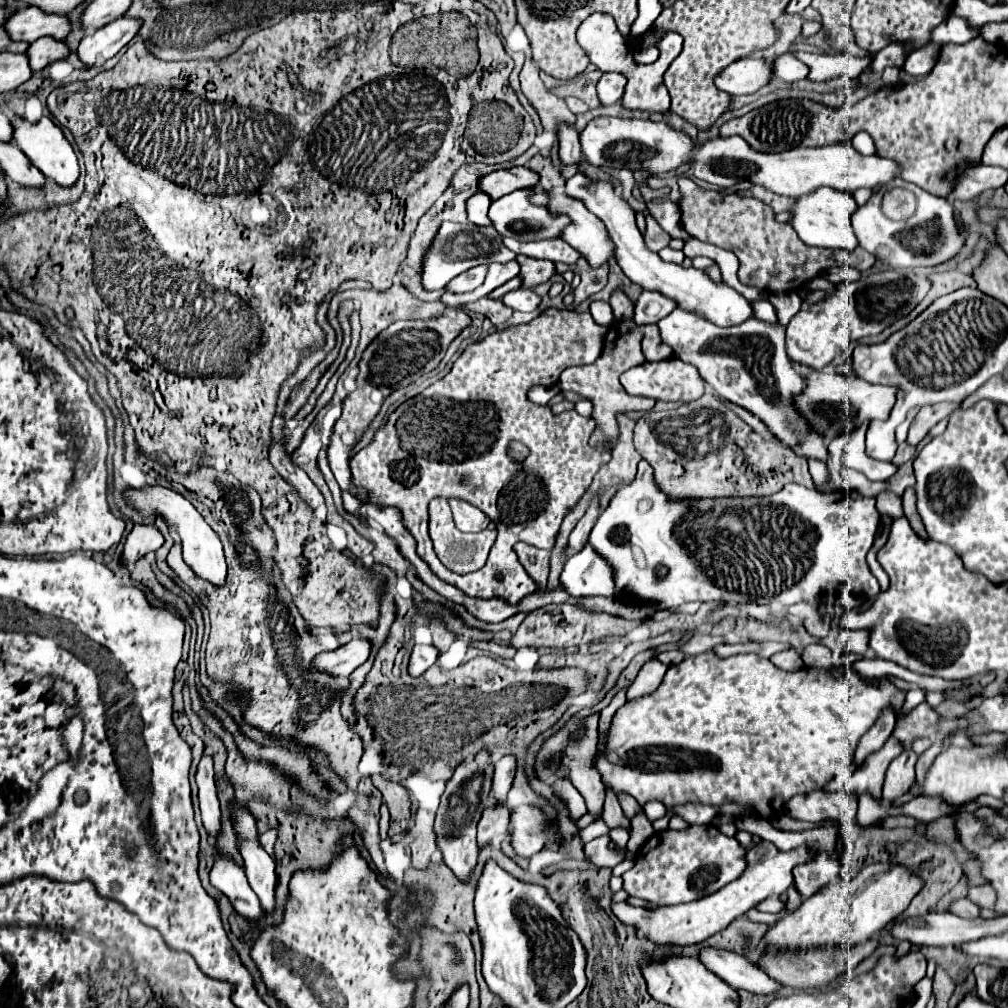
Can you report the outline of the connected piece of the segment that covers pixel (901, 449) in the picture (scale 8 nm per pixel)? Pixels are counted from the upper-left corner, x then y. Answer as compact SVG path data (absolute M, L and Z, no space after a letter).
M906 442L900 444L896 451L896 454L892 462L900 467L904 463L908 462L910 459L913 459L916 454L916 448L909 446Z

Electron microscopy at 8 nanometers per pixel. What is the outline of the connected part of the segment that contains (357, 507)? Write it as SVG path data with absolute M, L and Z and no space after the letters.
M341 490L341 498L343 498L343 508L349 512L349 514L353 514L353 516L357 516L359 520L363 520L363 516L361 516L361 500L359 498L355 498L353 494L349 494L347 490Z

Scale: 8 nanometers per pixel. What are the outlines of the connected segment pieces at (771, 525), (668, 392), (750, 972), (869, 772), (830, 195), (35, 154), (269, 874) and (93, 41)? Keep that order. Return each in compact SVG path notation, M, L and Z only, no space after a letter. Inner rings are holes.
M641 460L637 466L637 476L635 480L627 487L618 490L614 497L610 500L609 505L603 511L603 514L597 518L595 526L589 532L589 540L587 544L607 560L607 564L613 570L613 582L615 582L615 598L621 600L623 594L625 596L635 596L643 602L647 602L649 606L653 606L655 610L659 610L659 606L681 606L685 602L713 602L719 598L763 598L763 604L775 604L777 600L783 606L791 606L797 602L807 602L813 604L813 600L817 596L822 597L825 594L837 592L837 584L845 584L847 590L855 592L855 594L863 594L867 598L875 598L881 588L877 578L871 574L869 566L867 566L867 552L873 546L873 540L877 536L877 530L881 526L881 514L875 508L875 498L867 498L861 496L855 490L837 490L837 492L817 492L815 488L803 488L801 484L787 484L781 492L765 496L765 498L715 498L715 500L681 500L681 502L669 502L657 488L655 482L651 480L653 476L653 468L649 466L649 462ZM657 566L667 568L665 576L657 576ZM793 574L803 574L797 582L793 582Z
M663 360L663 362L645 362L639 364L631 370L627 370L621 376L623 388L627 394L631 396L645 396L645 398L653 398L653 400L663 400L663 402L683 402L689 404L693 400L697 400L699 396L703 396L705 392L705 382L701 380L699 372L695 372L695 366L691 364L683 364L681 360Z
M705 948L701 954L701 962L735 990L747 990L757 996L767 996L777 994L783 988L783 984L773 980L759 964L753 964L749 958L735 952Z
M887 740L885 746L867 756L867 760L855 770L853 778L851 778L851 784L847 784L843 788L843 792L847 794L855 794L857 798L861 798L863 794L871 794L875 800L881 798L881 788L883 788L883 780L885 780L885 772L889 768L889 762L893 758L899 756L903 748L899 748L899 744L895 744L895 740Z
M819 188L817 192L811 192L811 196L797 198L797 204L793 208L793 220L799 238L809 246L821 246L821 248L843 248L853 252L859 246L859 240L853 230L851 216L857 210L857 202L853 194L835 192L831 188Z
M15 116L11 120L15 126L15 144L31 160L31 164L37 166L57 186L63 186L63 188L75 186L75 182L79 178L79 164L77 164L77 156L75 156L71 144L63 136L61 128L55 126L51 122L51 118L45 118L45 116L37 124L27 124L23 118L15 118Z
M231 808L231 816L239 836L239 848L245 860L245 874L249 878L249 886L261 900L261 908L265 912L275 912L275 862L259 846L255 818L241 808Z
M117 18L107 26L95 30L93 34L83 36L83 40L77 46L77 56L87 68L101 66L109 58L113 58L127 42L131 42L137 30L139 20Z

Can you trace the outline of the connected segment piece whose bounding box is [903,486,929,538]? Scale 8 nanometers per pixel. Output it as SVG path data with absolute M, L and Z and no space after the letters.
M909 486L903 494L903 509L904 514L911 522L911 526L915 528L915 532L921 536L921 538L929 538L925 526L923 526L923 520L917 511L917 496L915 496L915 488Z

